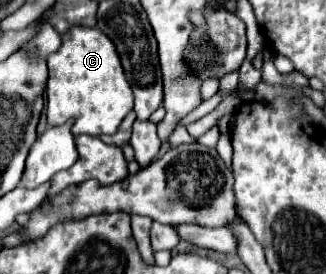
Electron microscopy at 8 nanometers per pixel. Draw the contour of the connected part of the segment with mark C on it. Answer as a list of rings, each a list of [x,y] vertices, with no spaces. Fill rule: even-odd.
[[[70,27],[62,35],[62,45],[48,57],[48,83],[46,83],[46,115],[48,125],[64,125],[68,119],[74,119],[72,133],[74,135],[112,135],[126,113],[132,109],[132,89],[124,77],[124,69],[120,65],[114,43],[98,31],[98,27]]]

